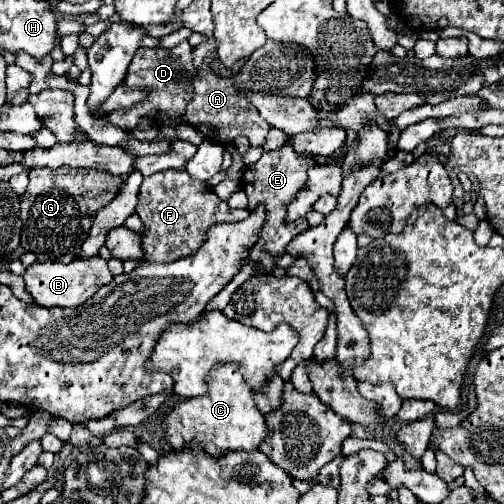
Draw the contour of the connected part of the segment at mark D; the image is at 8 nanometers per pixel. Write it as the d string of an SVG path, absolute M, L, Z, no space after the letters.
M183 40L181 44L177 44L171 50L139 48L133 56L125 82L129 84L129 88L147 88L147 92L151 92L151 96L147 96L147 100L143 100L143 104L137 104L135 108L113 112L111 116L107 116L107 120L117 124L125 132L131 132L143 116L151 118L151 120L159 120L159 122L163 122L167 118L183 116L185 106L191 100L191 80L195 78L195 72L197 70L191 62L191 46L187 40Z

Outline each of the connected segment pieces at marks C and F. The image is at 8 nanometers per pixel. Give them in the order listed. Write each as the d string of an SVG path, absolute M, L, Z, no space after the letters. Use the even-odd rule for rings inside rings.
M217 364L207 374L207 394L199 398L175 402L163 418L163 436L173 450L179 450L183 444L197 440L203 444L203 450L211 456L223 456L229 450L257 450L259 440L267 436L265 416L259 412L253 400L253 392L243 380L237 364Z
M181 166L179 170L165 170L165 172L153 174L153 176L143 180L143 188L139 190L137 214L139 214L139 218L141 218L145 226L144 232L141 235L141 246L143 252L145 252L145 260L161 264L161 262L179 260L183 256L191 256L191 252L195 252L199 248L199 244L203 242L203 236L205 236L209 226L213 226L217 222L243 220L243 216L247 216L247 210L231 210L227 206L227 202L217 198L217 194L213 192L211 186L207 186L201 180L189 176L187 168Z

